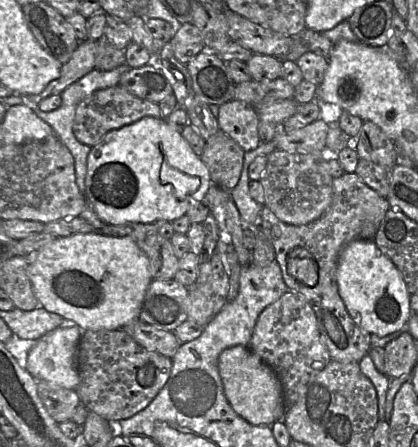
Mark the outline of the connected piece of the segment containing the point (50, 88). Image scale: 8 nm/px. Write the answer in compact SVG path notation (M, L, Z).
M86 39L80 41L71 58L63 64L60 76L51 81L41 93L21 96L23 97L22 105L34 111L43 99L52 95L60 95L67 87L95 68L96 54L97 41Z

